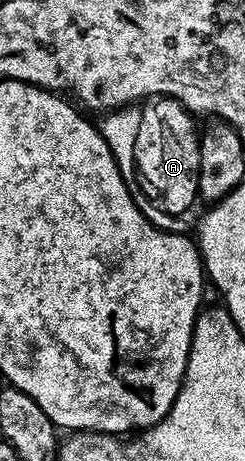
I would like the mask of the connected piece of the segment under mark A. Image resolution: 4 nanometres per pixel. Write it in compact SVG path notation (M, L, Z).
M157 98L147 105L142 109L139 134L136 135L138 174L153 191L154 205L181 216L198 199L200 129L196 127L193 114L174 98Z

